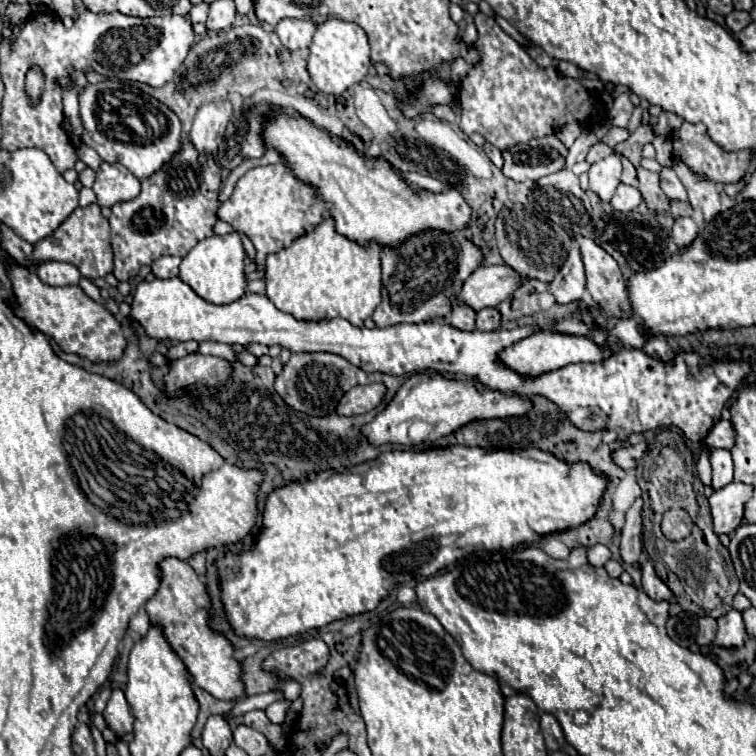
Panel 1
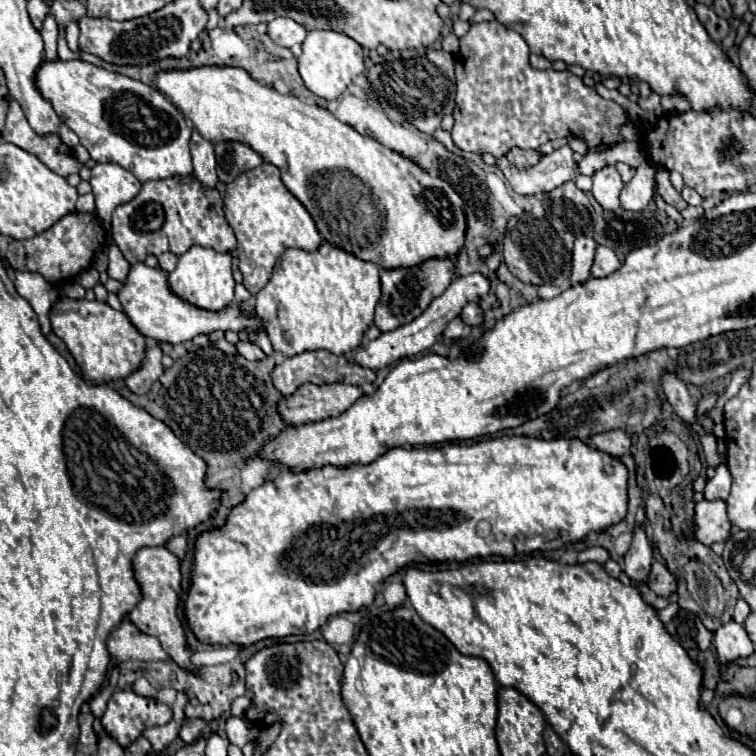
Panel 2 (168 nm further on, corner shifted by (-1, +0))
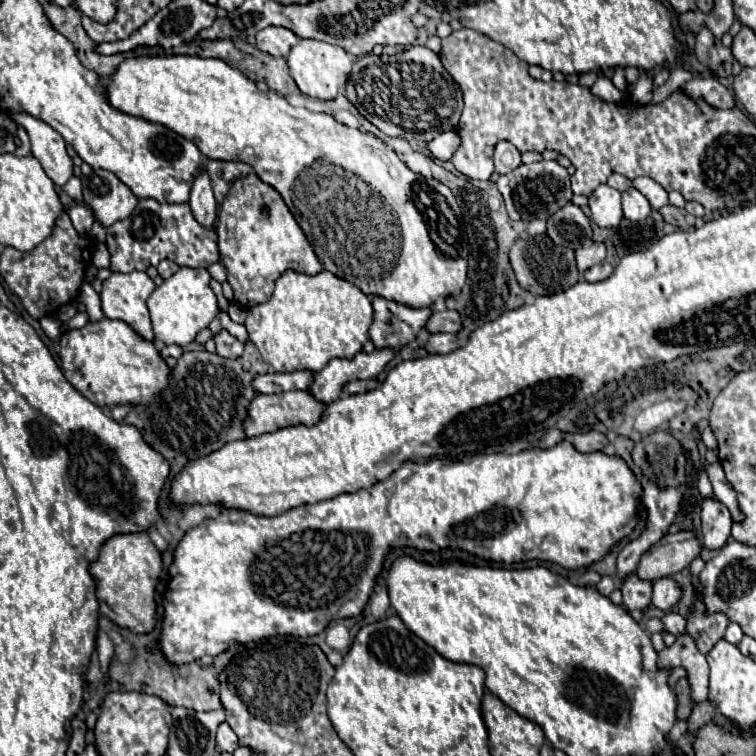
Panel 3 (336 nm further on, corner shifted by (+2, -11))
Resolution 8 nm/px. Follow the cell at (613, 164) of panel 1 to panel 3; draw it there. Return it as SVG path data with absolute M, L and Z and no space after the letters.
M599 185L589 197L591 217L599 227L619 227L623 219L621 211L621 193L609 185Z

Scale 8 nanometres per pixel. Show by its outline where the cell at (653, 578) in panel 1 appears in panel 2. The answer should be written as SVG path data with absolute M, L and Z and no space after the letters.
M654 562L648 576L648 586L658 596L670 596L672 592L676 592L676 578L666 570L664 564Z

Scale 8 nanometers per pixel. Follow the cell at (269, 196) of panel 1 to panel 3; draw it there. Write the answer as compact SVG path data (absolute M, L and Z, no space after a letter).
M249 173L231 185L223 205L219 207L217 221L219 263L227 269L227 281L235 293L233 301L243 309L265 303L273 293L275 281L289 269L305 275L317 275L323 271L323 265L283 203L283 197L255 173Z

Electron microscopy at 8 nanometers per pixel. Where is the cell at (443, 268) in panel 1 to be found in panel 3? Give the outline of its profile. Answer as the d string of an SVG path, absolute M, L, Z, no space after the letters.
M371 297L375 311L369 337L375 349L399 351L403 345L411 343L417 333L425 327L431 309L413 309L383 297Z

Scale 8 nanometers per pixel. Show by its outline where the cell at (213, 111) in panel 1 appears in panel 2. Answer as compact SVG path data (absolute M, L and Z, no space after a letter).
M192 130L190 138L190 150L192 150L192 164L194 164L194 176L208 188L216 186L216 156L214 156L214 144L210 140L202 140L202 136Z

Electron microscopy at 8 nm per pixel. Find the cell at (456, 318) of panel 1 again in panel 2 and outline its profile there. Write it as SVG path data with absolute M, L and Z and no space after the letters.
M454 318L454 320L446 326L444 336L446 336L446 338L450 338L450 340L464 338L464 336L468 336L468 326L464 324L464 320L462 320L462 318Z

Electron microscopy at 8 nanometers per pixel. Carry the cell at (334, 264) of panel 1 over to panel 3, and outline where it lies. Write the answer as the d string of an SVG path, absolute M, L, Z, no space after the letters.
M287 271L277 279L271 299L267 303L261 303L249 309L245 327L249 331L249 339L259 349L263 361L271 365L277 373L289 373L289 371L315 373L315 371L321 371L327 365L327 361L335 357L353 359L359 351L363 351L363 345L369 339L367 331L371 327L371 321L373 321L371 299L359 287L331 275L329 271L321 271L319 275L313 275L313 277Z

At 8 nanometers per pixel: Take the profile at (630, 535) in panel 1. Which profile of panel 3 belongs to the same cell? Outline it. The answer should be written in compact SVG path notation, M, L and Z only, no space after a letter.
M635 573L623 581L621 593L623 593L623 605L627 611L633 611L633 609L647 611L647 607L651 605L651 583L639 579Z

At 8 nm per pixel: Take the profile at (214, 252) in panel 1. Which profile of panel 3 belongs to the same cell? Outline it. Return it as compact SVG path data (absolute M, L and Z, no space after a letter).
M181 267L171 279L165 279L147 299L155 341L163 345L177 343L181 347L189 345L201 329L205 329L217 317L217 299L209 287L211 275L207 269Z

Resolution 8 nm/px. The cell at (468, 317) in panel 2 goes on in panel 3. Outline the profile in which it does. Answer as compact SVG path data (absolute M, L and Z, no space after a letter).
M433 311L431 319L425 323L425 331L429 333L457 333L461 329L461 317L457 311Z

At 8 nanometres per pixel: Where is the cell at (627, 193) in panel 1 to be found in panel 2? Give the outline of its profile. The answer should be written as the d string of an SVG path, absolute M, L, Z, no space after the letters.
M650 160L636 168L636 176L620 192L620 206L624 210L644 210L648 206L654 198L654 174L656 166Z

